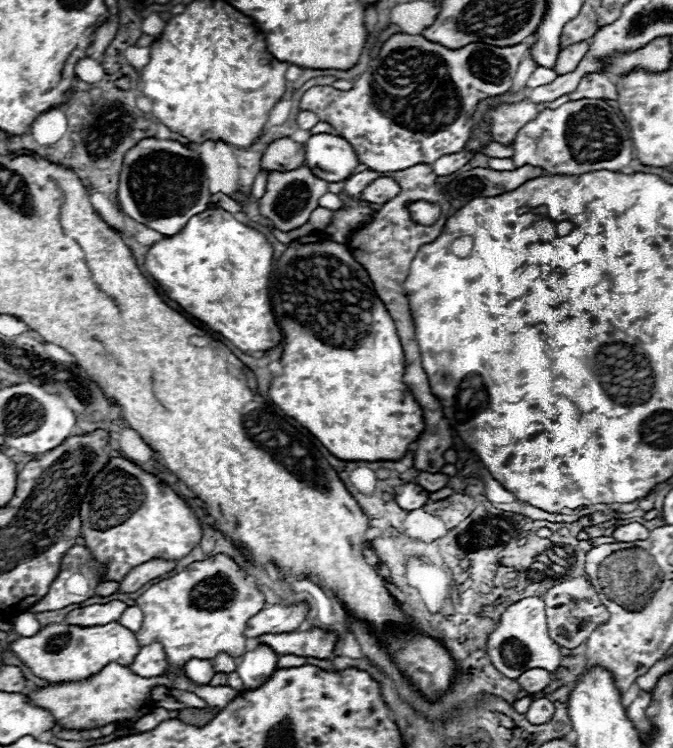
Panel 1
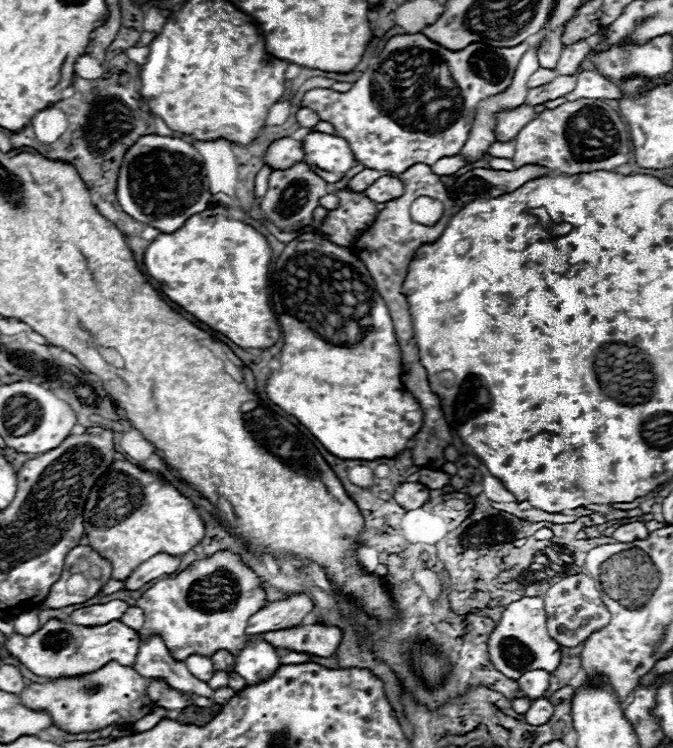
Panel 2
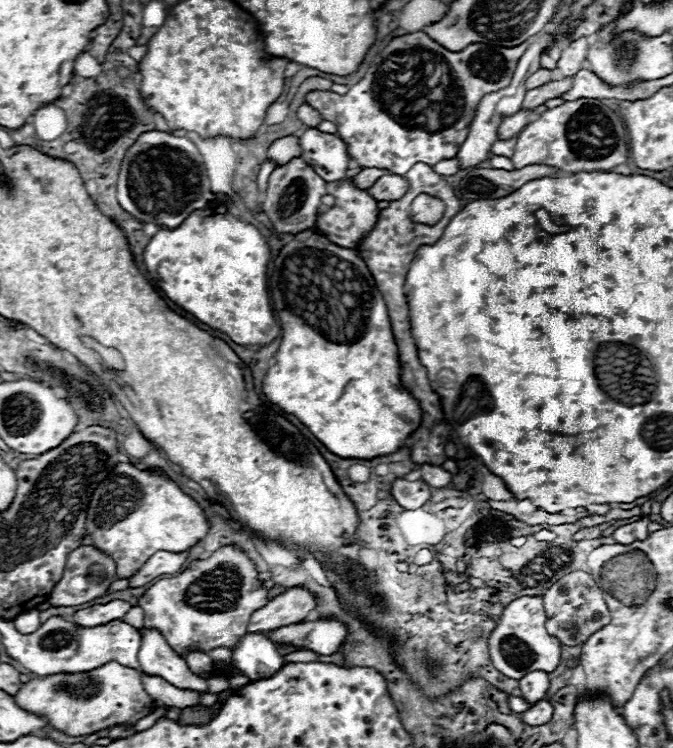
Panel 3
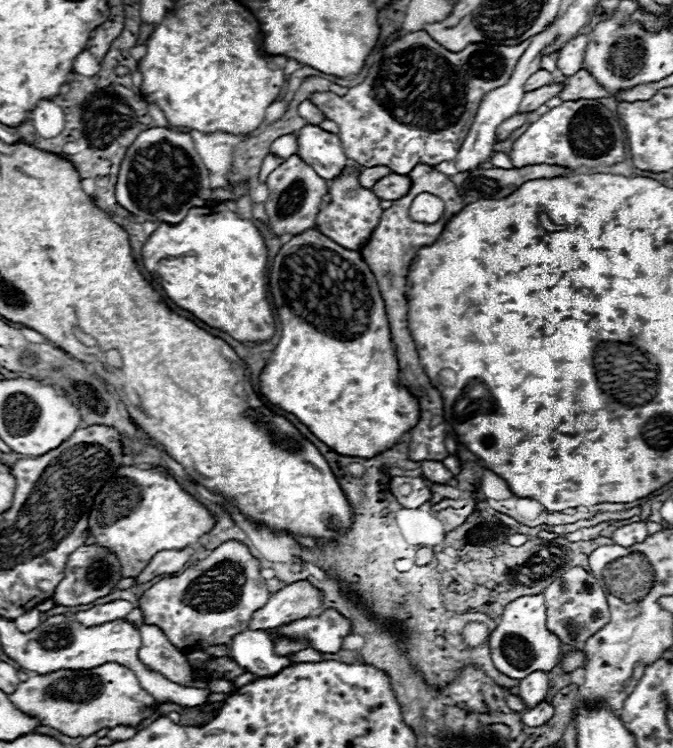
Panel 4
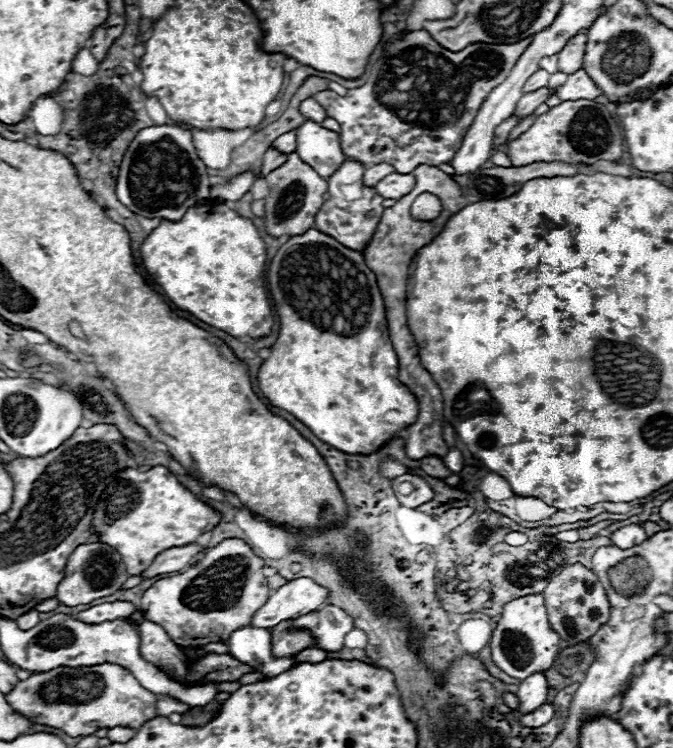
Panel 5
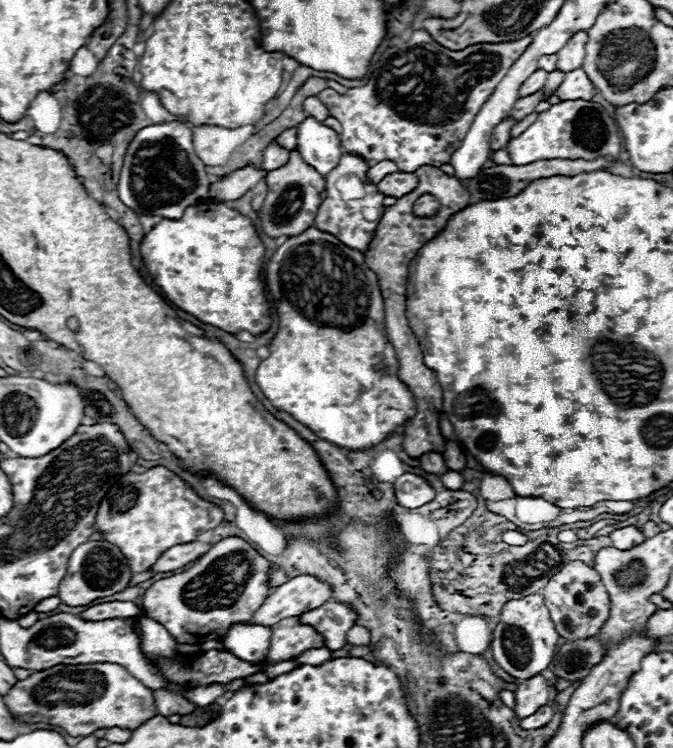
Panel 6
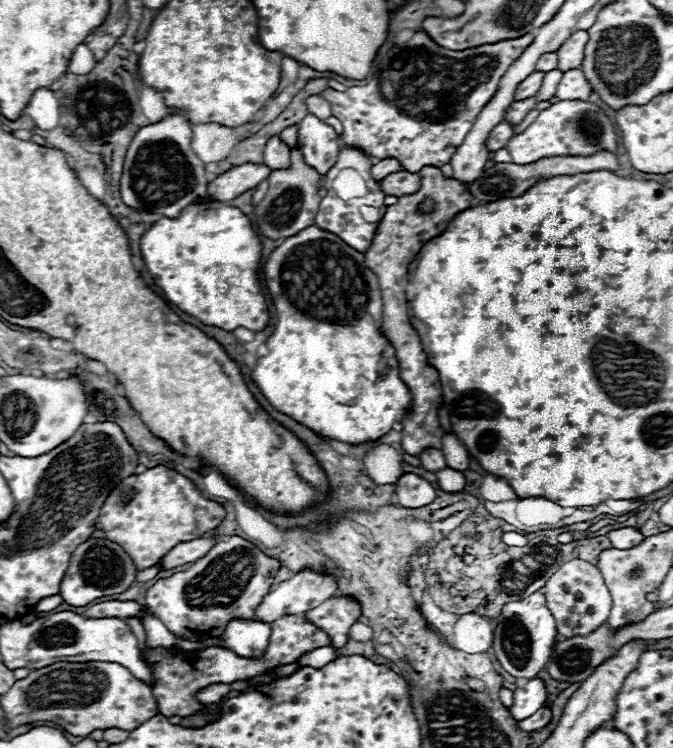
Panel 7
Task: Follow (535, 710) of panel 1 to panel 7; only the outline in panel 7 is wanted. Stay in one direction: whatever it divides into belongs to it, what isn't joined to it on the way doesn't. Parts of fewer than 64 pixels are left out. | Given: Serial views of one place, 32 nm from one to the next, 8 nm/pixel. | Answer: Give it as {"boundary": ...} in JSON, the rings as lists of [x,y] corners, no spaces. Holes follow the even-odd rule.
{"boundary":[[[546,706],[546,708],[540,708],[536,714],[532,714],[530,718],[518,722],[518,726],[520,726],[520,730],[528,732],[528,730],[542,730],[542,728],[546,728],[550,722],[552,722],[552,710]]]}

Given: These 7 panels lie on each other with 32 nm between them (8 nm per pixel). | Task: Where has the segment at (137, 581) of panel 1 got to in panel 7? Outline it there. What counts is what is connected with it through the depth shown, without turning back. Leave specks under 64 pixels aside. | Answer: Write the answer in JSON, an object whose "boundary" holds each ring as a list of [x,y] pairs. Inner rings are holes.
{"boundary":[[[214,536],[210,538],[194,538],[192,542],[182,542],[180,546],[176,546],[174,550],[170,550],[162,562],[164,562],[164,568],[176,568],[176,566],[182,566],[182,564],[192,564],[196,560],[200,560],[204,554],[208,554],[208,550],[216,544],[218,540]]]}

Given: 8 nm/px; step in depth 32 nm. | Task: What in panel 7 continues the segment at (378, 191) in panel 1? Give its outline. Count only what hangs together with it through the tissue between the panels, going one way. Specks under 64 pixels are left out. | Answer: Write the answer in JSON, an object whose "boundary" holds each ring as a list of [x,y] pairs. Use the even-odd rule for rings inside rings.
{"boundary":[[[394,172],[390,176],[386,176],[382,180],[382,190],[388,194],[388,196],[406,196],[406,194],[414,194],[416,190],[420,190],[422,186],[422,178],[414,172]]]}

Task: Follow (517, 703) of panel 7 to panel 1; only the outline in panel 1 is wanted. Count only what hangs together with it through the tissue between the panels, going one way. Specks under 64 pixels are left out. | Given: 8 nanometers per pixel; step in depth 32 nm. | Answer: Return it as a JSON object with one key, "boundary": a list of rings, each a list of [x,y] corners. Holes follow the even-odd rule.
{"boundary":[[[542,668],[526,670],[524,674],[520,674],[518,684],[522,686],[522,690],[528,692],[528,696],[534,698],[536,694],[540,694],[540,692],[550,684],[550,672],[542,670]]]}

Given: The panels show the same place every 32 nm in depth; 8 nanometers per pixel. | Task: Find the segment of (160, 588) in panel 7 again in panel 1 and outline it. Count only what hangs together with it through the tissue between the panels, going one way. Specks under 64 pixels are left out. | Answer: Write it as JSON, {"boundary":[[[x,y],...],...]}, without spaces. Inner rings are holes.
{"boundary":[[[216,554],[202,562],[192,562],[172,578],[152,584],[136,600],[136,606],[144,612],[144,624],[136,636],[140,646],[158,640],[174,666],[184,666],[190,658],[212,660],[220,652],[238,658],[246,650],[246,622],[264,604],[256,578],[246,574],[230,556]]]}

